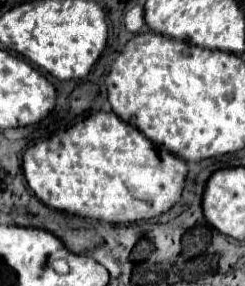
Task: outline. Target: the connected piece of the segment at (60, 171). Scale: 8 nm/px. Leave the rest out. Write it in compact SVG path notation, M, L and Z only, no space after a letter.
M97 111L67 127L65 131L51 135L47 141L29 147L23 153L23 171L37 199L53 209L109 223L131 223L151 219L167 211L181 197L187 165L181 157L151 143L143 133L121 121L115 113Z

